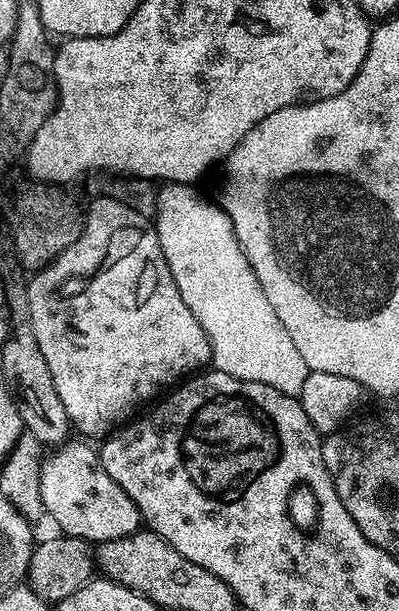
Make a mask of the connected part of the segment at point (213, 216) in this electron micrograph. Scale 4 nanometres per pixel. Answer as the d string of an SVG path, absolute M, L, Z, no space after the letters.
M165 183L158 192L158 201L156 204L156 207L158 206L158 214L154 216L154 223L156 225L156 233L160 235L160 245L164 251L164 257L170 266L174 282L178 286L178 294L182 294L182 302L186 302L186 306L190 306L190 314L194 314L194 318L198 318L202 330L208 335L208 341L212 347L211 367L215 371L222 374L230 374L239 380L262 382L262 386L274 386L274 390L282 390L282 394L299 397L302 390L302 382L306 382L310 371L306 366L306 358L302 358L302 354L298 354L298 346L294 346L293 340L290 339L290 334L286 334L286 326L282 326L282 322L278 322L278 314L274 314L274 306L270 306L270 298L266 298L266 290L262 290L262 286L254 274L254 270L248 261L248 255L244 253L240 239L236 236L236 230L232 225L231 217L228 216L228 213L224 211L219 203L211 204L210 201L203 200L195 192L196 190L191 184Z

